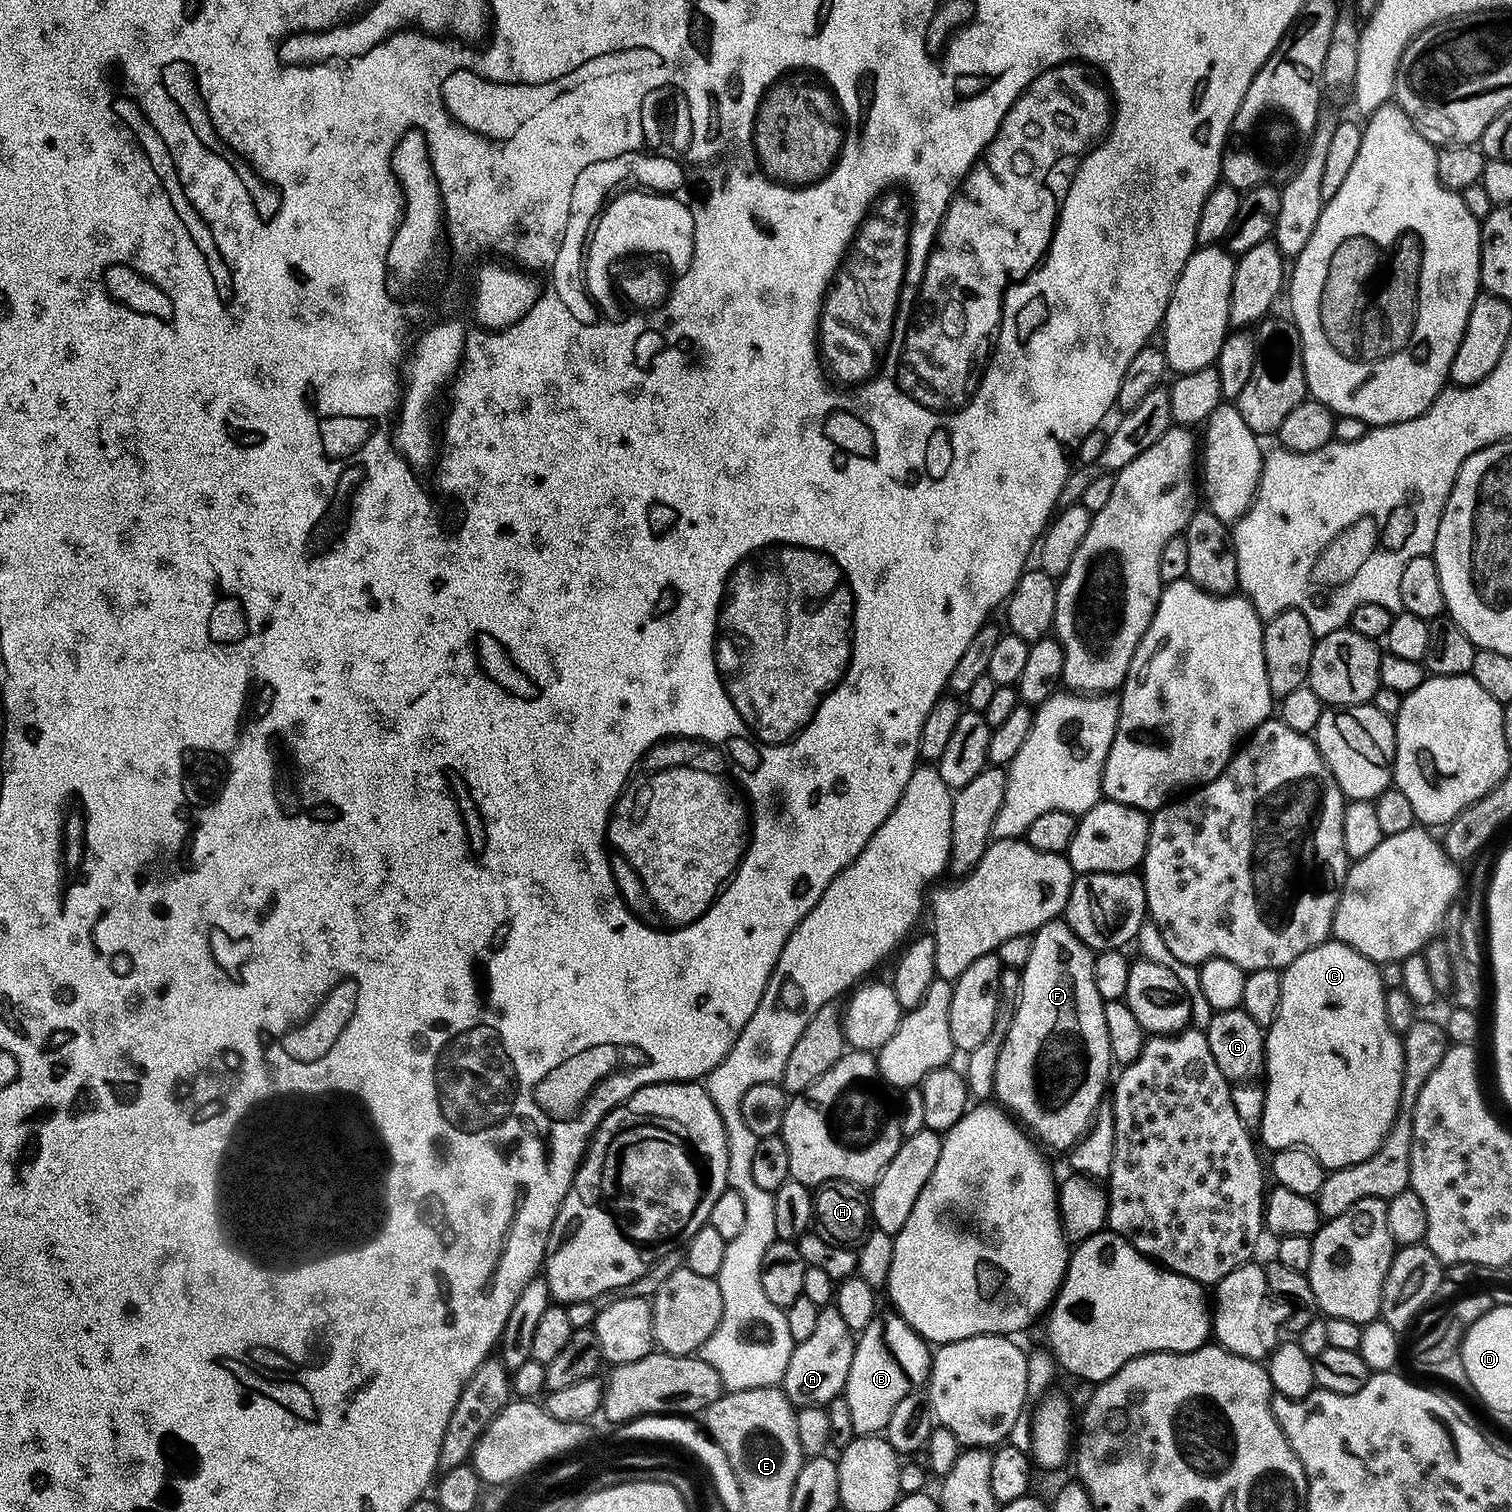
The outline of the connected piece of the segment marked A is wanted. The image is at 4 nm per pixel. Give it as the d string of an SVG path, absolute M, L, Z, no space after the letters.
M835 1303L823 1305L810 1338L795 1345L790 1354L790 1362L786 1362L782 1387L784 1393L788 1395L788 1401L797 1409L818 1408L827 1406L832 1399L839 1397L846 1386L855 1349L854 1333L850 1330L850 1326L846 1326L842 1314L838 1314Z

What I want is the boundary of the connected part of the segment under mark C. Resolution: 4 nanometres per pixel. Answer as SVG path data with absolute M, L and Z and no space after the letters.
M1335 938L1306 950L1283 969L1278 1014L1264 1038L1268 1084L1258 1127L1261 1145L1264 1143L1268 1150L1307 1148L1325 1170L1366 1162L1383 1146L1400 1110L1404 1077L1404 1045L1388 1021L1384 996L1379 967Z

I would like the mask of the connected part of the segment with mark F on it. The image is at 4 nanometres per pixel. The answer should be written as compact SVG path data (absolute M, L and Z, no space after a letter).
M1057 918L1042 925L1032 936L1030 962L1026 962L1020 972L1016 1013L998 1054L994 1093L997 1096L995 1099L1013 1117L1023 1121L1041 1141L1044 1139L1052 1148L1068 1150L1079 1143L1088 1131L1098 1106L1105 1099L1110 1084L1108 1071L1114 1068L1110 1038L1106 1034L1105 1003L1098 994L1098 986L1094 986L1092 949L1080 941L1078 934L1074 934L1074 930L1070 930L1063 919Z

